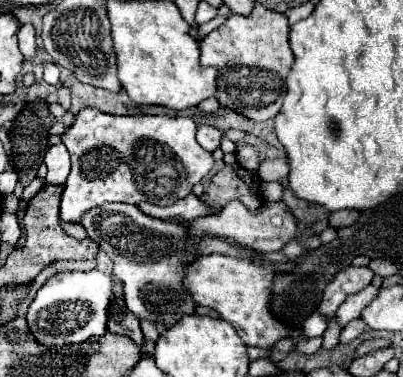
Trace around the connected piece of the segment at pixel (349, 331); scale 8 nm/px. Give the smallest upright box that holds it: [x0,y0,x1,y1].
[338,321,364,343]

